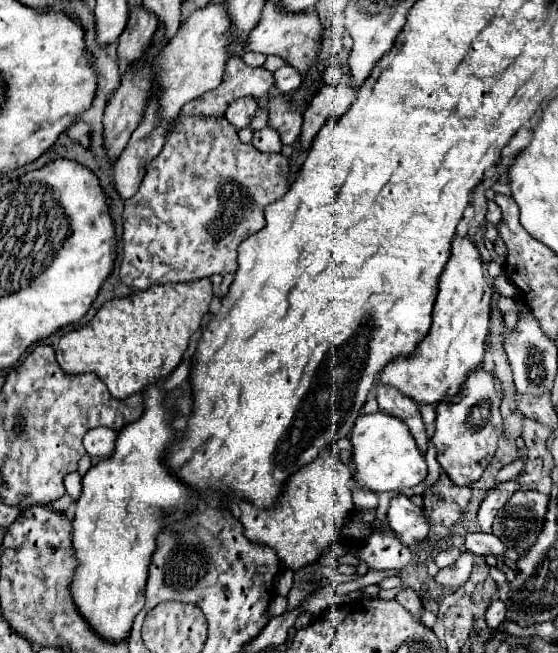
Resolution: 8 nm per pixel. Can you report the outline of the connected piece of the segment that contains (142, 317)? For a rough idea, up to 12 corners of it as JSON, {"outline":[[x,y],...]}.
{"outline":[[208,278],[112,298],[64,334],[64,372],[118,400],[168,378],[212,302]]}

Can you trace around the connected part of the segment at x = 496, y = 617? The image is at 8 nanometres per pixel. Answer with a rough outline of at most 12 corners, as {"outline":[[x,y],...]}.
{"outline":[[490,602],[486,622],[496,630],[506,620],[506,604]]}

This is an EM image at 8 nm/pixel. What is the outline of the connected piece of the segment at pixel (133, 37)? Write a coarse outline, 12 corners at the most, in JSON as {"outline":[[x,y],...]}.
{"outline":[[130,8],[118,60],[134,64],[152,44],[158,18]]}

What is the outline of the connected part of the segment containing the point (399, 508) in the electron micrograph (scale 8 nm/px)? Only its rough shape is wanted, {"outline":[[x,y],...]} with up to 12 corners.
{"outline":[[408,496],[390,500],[386,518],[402,544],[426,538],[424,512]]}

